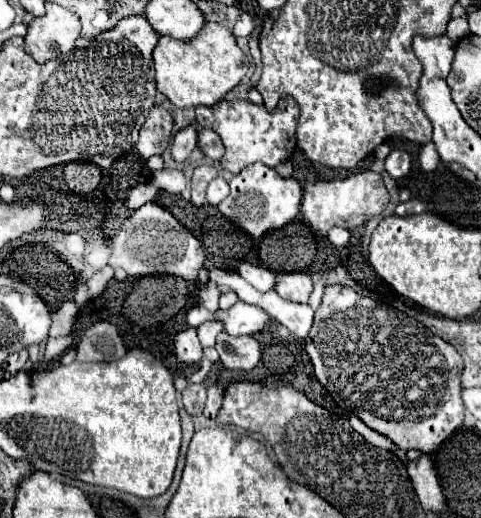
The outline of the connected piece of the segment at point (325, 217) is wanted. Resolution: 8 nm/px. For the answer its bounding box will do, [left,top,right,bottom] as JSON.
[302,171,388,231]

